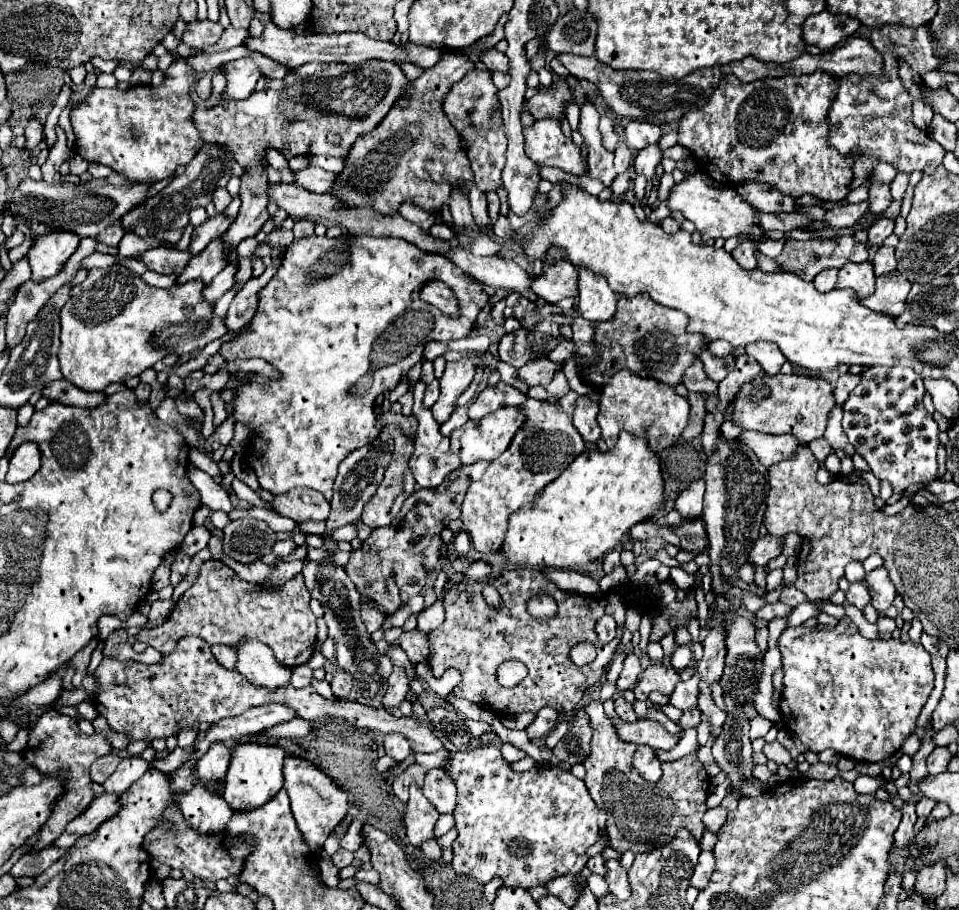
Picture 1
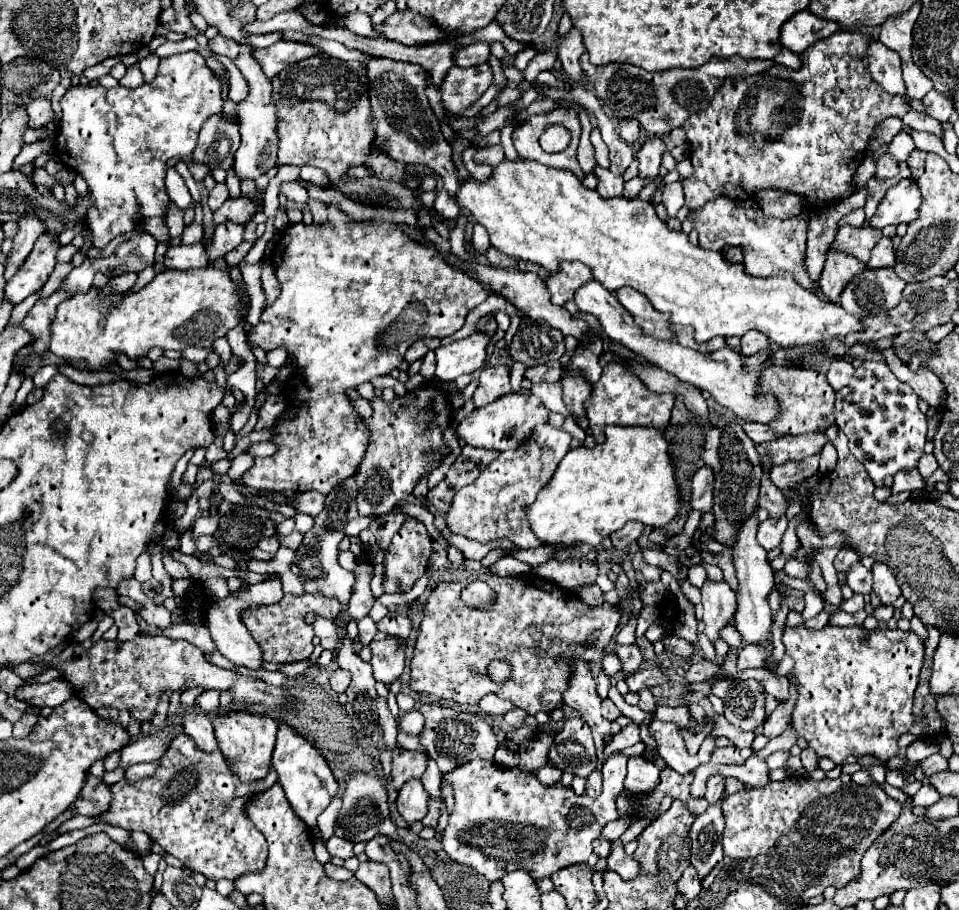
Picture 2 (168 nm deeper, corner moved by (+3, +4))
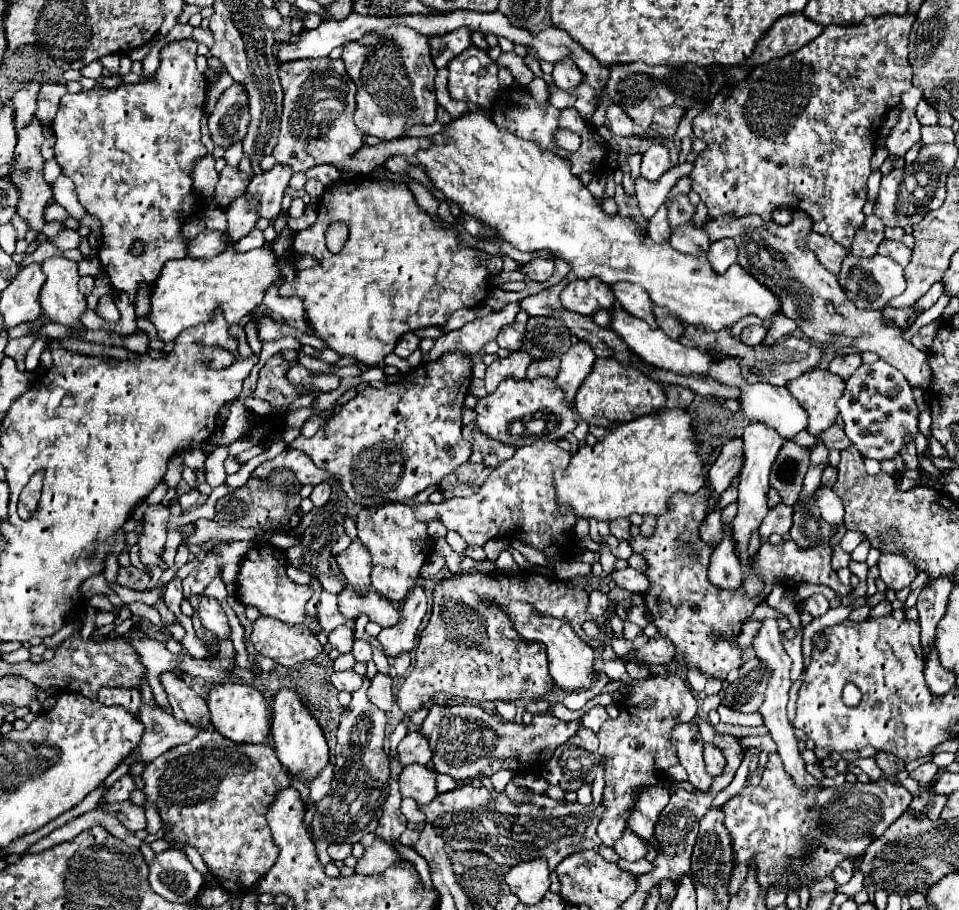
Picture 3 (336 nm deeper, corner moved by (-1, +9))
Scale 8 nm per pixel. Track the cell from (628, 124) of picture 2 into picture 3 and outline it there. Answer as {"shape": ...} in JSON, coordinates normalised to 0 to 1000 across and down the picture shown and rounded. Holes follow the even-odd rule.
{"shape":[[[643,114],[633,119],[633,136],[641,149],[660,149],[660,132]]]}

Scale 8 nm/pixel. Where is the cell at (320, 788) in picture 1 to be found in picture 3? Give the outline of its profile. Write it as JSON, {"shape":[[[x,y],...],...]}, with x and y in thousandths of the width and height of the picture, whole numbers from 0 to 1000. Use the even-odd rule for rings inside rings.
{"shape":[[[293,756],[285,765],[285,796],[283,796],[285,813],[287,813],[287,826],[293,840],[299,844],[299,848],[316,859],[326,857],[326,853],[343,840],[343,826],[341,815],[337,809],[337,802],[333,793],[326,789],[322,778],[314,771],[312,763],[303,756]]]}

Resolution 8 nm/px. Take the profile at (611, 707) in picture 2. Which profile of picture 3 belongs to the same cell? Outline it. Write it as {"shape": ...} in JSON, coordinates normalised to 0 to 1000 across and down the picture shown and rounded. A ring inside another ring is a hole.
{"shape":[[[620,776],[620,778],[616,778],[606,791],[608,791],[608,798],[610,798],[610,800],[623,804],[623,802],[627,800],[627,796],[633,791],[633,782],[631,782],[629,776]]]}

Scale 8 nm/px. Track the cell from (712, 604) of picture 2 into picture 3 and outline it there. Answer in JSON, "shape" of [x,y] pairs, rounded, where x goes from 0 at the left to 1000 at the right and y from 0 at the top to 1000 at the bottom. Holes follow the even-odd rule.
{"shape":[[[760,576],[754,578],[756,591],[746,600],[739,622],[739,637],[758,648],[769,648],[773,644],[773,618],[769,615],[769,602],[760,593]]]}

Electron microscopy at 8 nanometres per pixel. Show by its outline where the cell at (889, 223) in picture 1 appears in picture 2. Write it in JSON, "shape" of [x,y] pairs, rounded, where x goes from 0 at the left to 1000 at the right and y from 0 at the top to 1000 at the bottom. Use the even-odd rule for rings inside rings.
{"shape":[[[940,197],[935,205],[929,205],[919,219],[914,234],[908,238],[906,247],[910,252],[921,252],[925,247],[948,245],[956,238],[960,225],[960,212],[952,197]]]}

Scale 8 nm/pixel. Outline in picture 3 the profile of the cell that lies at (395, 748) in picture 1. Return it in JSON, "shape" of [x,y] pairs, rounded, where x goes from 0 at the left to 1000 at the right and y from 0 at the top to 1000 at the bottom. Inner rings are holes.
{"shape":[[[393,738],[389,747],[385,747],[387,754],[383,758],[383,767],[395,776],[399,782],[408,780],[410,776],[410,745],[408,741],[399,741],[399,738]]]}

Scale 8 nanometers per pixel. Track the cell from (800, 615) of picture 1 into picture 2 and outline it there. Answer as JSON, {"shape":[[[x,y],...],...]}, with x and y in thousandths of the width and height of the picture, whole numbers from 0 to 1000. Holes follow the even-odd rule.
{"shape":[[[779,709],[770,720],[770,738],[772,740],[781,734],[796,733],[798,722],[800,722],[800,711],[798,709]]]}

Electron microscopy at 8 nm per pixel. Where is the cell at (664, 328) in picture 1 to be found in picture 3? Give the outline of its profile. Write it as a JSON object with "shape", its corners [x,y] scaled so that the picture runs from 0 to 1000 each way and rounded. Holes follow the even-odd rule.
{"shape":[[[643,310],[635,316],[641,323],[641,327],[650,341],[654,341],[658,347],[673,352],[679,360],[685,360],[681,343],[679,343],[681,332],[677,332],[677,323],[668,314],[656,312],[656,310]]]}

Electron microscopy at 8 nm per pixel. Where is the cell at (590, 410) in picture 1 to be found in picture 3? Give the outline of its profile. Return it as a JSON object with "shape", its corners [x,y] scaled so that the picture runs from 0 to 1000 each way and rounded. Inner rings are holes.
{"shape":[[[612,376],[597,378],[593,382],[593,387],[589,387],[585,391],[585,404],[583,404],[583,411],[581,411],[579,420],[587,426],[587,431],[591,433],[593,440],[600,437],[606,420],[616,409],[620,393],[623,391],[618,389],[618,385],[616,385],[616,380]]]}

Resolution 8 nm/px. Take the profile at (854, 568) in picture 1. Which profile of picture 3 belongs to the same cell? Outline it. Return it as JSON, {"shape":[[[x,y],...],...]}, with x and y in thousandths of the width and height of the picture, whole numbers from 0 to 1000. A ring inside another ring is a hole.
{"shape":[[[883,582],[881,585],[881,589],[879,589],[879,593],[875,596],[875,600],[881,604],[881,607],[889,607],[898,596],[902,593],[902,587],[900,585],[894,585],[894,582]]]}

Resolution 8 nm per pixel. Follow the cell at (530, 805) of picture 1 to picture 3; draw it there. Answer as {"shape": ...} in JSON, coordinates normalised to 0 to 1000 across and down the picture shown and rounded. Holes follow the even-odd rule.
{"shape":[[[483,864],[458,873],[445,886],[437,886],[437,890],[443,895],[443,903],[452,905],[454,914],[472,934],[506,936],[520,952],[537,952],[545,945],[566,941],[572,947],[572,956],[579,956],[593,938],[616,934],[627,927],[620,912],[631,888],[629,884],[608,886],[604,881],[579,881],[568,873],[554,873],[550,884],[533,884],[527,870]]]}

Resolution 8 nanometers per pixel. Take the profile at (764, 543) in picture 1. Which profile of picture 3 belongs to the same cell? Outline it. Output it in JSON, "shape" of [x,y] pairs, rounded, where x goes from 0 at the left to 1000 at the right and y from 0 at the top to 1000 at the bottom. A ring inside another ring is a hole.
{"shape":[[[810,554],[808,558],[802,558],[802,567],[798,567],[798,571],[794,574],[794,591],[800,593],[804,587],[821,587],[825,580],[825,567],[827,567],[827,558],[819,556],[819,554]]]}

